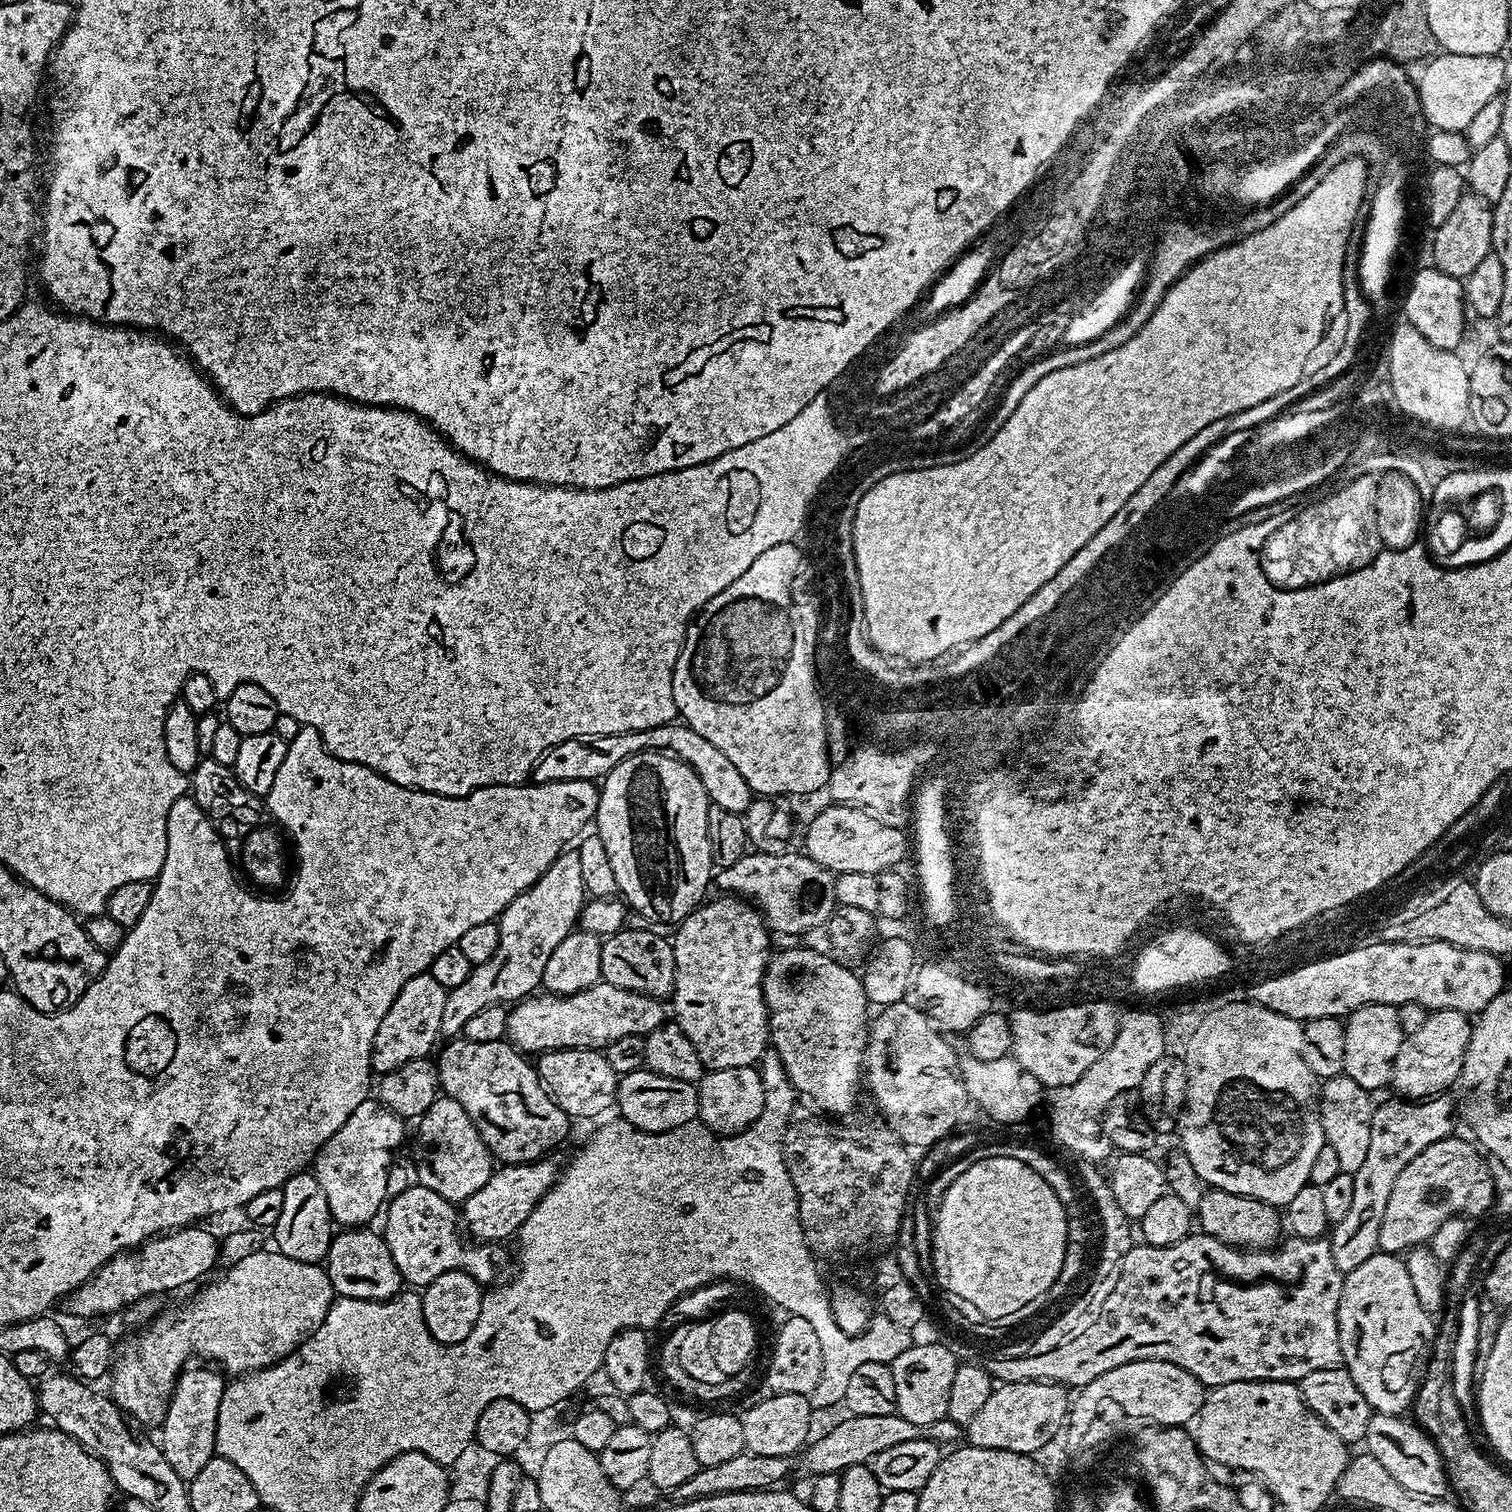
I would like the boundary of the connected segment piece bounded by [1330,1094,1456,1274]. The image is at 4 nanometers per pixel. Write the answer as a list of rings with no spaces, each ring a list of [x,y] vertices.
[[[1441,1094],[1427,1100],[1391,1098],[1385,1104],[1375,1105],[1366,1158],[1362,1167],[1352,1173],[1354,1194],[1350,1198],[1350,1210],[1330,1232],[1334,1266],[1338,1266],[1341,1274],[1353,1272],[1379,1249],[1382,1214],[1386,1214],[1386,1202],[1390,1202],[1390,1190],[1394,1182],[1398,1182],[1398,1174],[1402,1174],[1402,1170],[1406,1170],[1406,1166],[1414,1162],[1426,1146],[1434,1146],[1434,1142],[1453,1135],[1456,1108],[1450,1097]]]

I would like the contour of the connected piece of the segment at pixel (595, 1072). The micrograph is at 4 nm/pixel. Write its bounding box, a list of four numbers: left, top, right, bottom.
[538,1048,618,1118]

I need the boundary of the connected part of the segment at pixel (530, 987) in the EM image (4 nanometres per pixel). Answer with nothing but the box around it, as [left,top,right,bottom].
[440,850,586,1038]

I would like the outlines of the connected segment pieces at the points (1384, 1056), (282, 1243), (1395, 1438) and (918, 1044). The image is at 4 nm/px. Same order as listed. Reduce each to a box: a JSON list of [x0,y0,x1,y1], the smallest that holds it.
[[1343,1004,1404,1094],[274,1170,334,1264],[1363,1413,1449,1498],[866,999,970,1150]]

